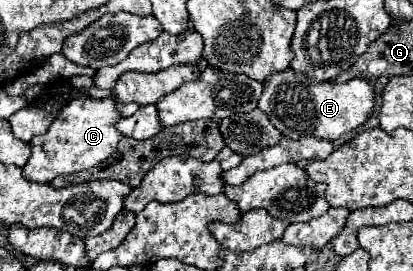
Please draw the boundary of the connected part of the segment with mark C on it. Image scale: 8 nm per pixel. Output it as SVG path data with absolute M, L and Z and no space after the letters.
M74 99L70 101L60 115L52 121L52 127L36 139L30 141L32 155L28 163L22 167L24 177L36 183L50 183L58 175L72 175L90 167L96 167L108 155L116 151L122 133L116 131L116 121L120 119L120 111L114 107L114 99Z

